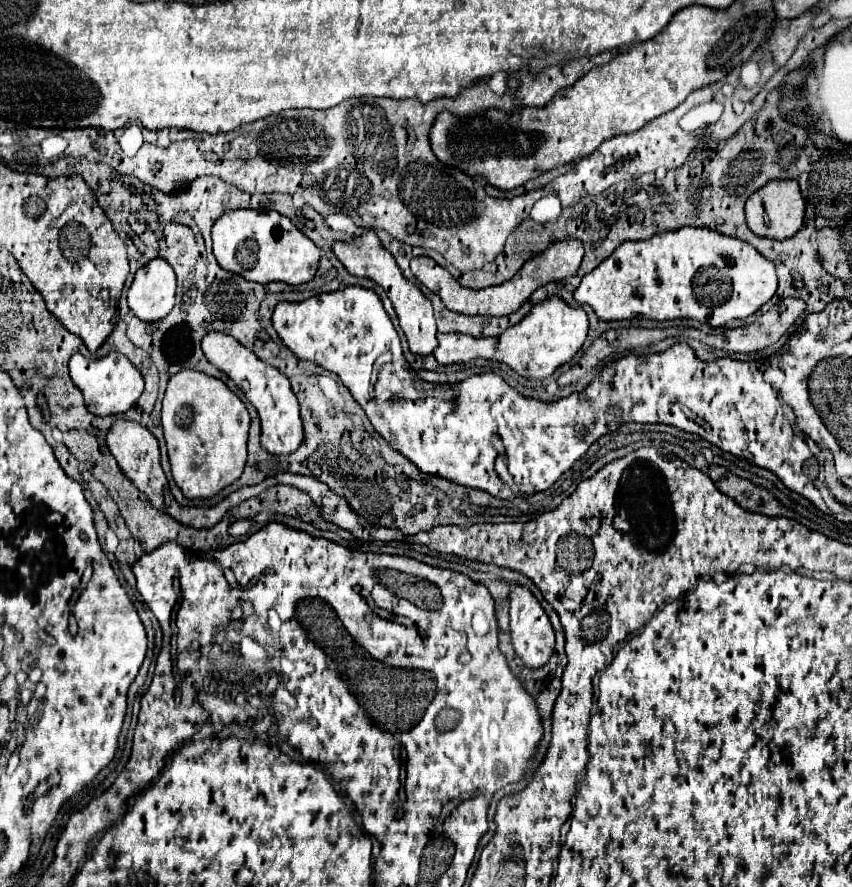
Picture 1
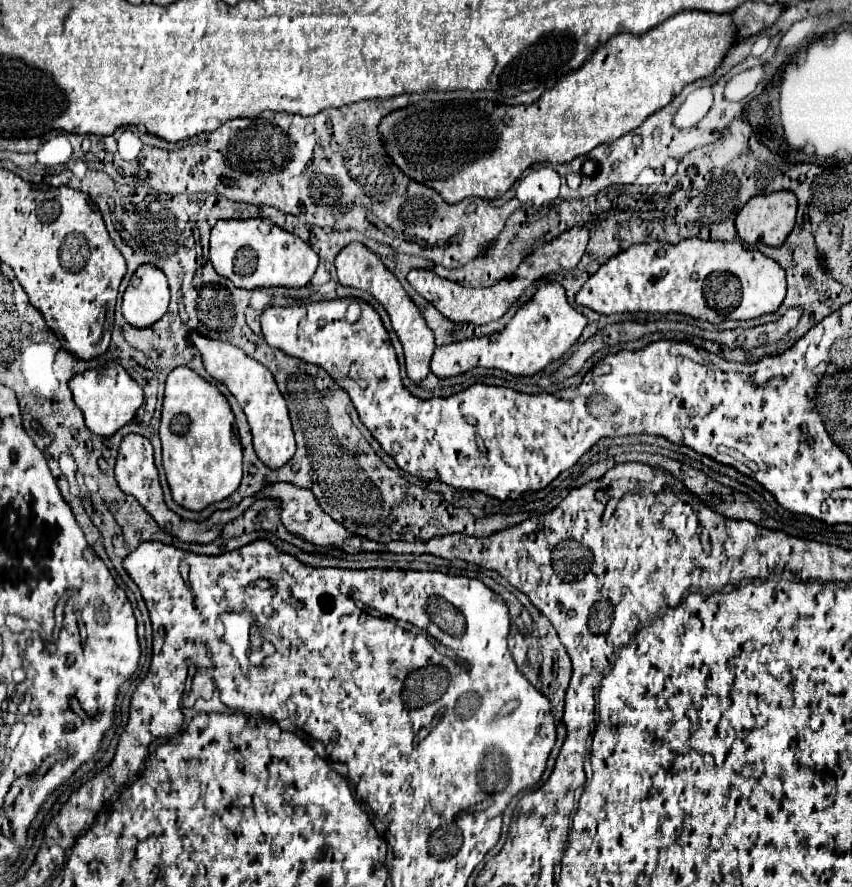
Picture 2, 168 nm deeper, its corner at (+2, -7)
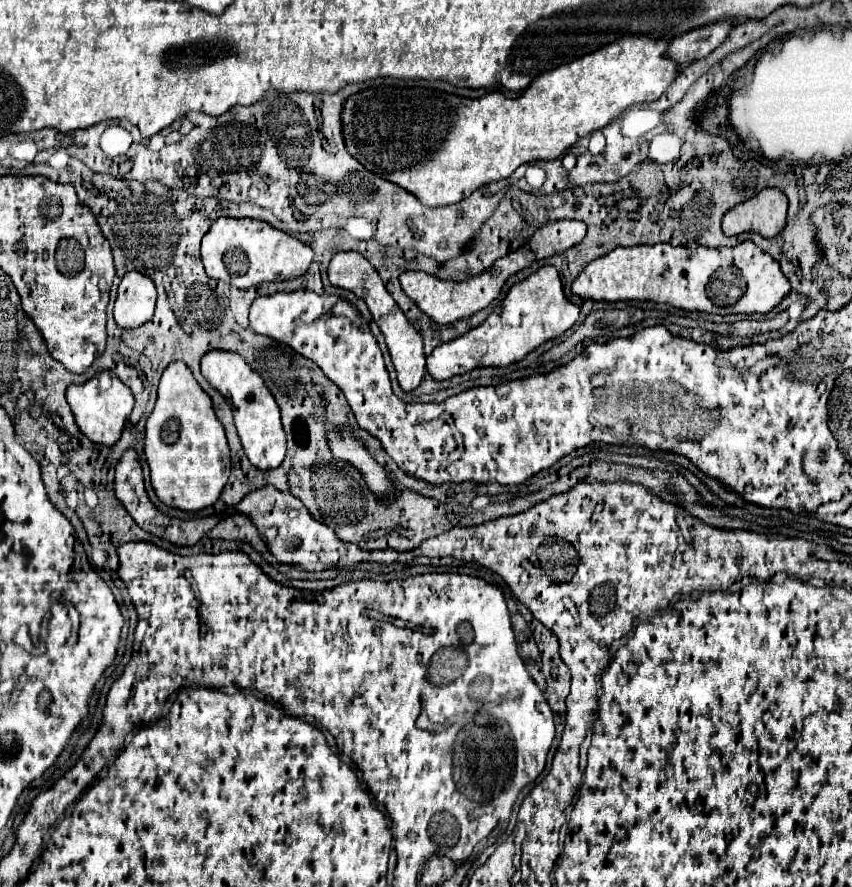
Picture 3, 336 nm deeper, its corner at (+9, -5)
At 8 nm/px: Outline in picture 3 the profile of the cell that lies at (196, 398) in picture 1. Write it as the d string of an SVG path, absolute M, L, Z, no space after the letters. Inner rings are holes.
M180 360L172 362L162 372L160 386L158 386L158 400L146 422L146 460L150 466L152 486L158 498L166 506L172 506L178 510L198 512L206 506L212 506L230 478L232 464L230 464L230 448L226 442L224 426L212 408L210 396L200 388L200 384L194 380L188 366Z

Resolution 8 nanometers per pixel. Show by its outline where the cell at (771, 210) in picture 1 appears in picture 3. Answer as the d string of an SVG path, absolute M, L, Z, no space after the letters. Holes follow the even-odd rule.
M768 188L748 202L728 210L722 218L722 230L726 236L756 232L764 238L772 238L786 226L786 210L788 198L780 190Z

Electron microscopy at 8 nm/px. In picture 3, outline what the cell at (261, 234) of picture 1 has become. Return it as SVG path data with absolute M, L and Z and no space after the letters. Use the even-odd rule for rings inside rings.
M218 218L202 238L202 264L206 274L242 290L262 282L284 282L298 278L308 270L312 260L314 252L308 244L272 228L264 220Z

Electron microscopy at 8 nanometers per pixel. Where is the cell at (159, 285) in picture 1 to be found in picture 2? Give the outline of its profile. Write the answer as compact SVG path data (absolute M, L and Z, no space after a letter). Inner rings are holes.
M141 266L123 294L121 312L131 326L149 328L167 312L167 304L169 286L165 274L155 266Z

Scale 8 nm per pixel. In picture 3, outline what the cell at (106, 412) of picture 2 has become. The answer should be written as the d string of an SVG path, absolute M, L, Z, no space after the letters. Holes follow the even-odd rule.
M90 378L88 382L84 384L72 384L68 390L66 390L66 398L68 398L68 404L76 416L76 424L78 428L82 430L82 434L96 442L96 444L104 444L104 446L112 446L118 442L120 434L122 434L122 428L134 408L134 396L132 392L128 390L128 386L124 386L124 382L120 382L120 378L112 378L112 384L110 388L106 390L100 390L98 388L98 378Z

